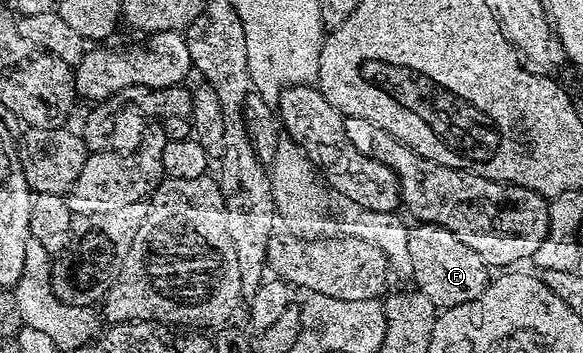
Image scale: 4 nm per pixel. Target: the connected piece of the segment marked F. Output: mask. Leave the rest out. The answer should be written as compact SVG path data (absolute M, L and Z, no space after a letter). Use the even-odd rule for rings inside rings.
M425 223L412 226L407 232L411 254L410 278L415 278L418 294L429 297L436 309L465 305L486 293L489 286L489 268L477 257L474 249L457 241L453 233L444 227Z

